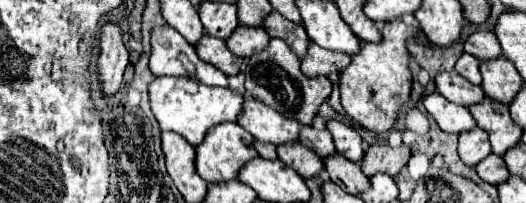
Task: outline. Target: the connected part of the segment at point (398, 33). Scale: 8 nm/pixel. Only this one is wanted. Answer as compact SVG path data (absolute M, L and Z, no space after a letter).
M391 20L383 28L381 44L363 44L361 52L351 58L351 64L341 72L341 104L345 112L363 128L375 134L387 134L401 112L411 100L413 74L409 70L411 52L407 48L409 38L417 38L419 28L407 26L403 20Z

